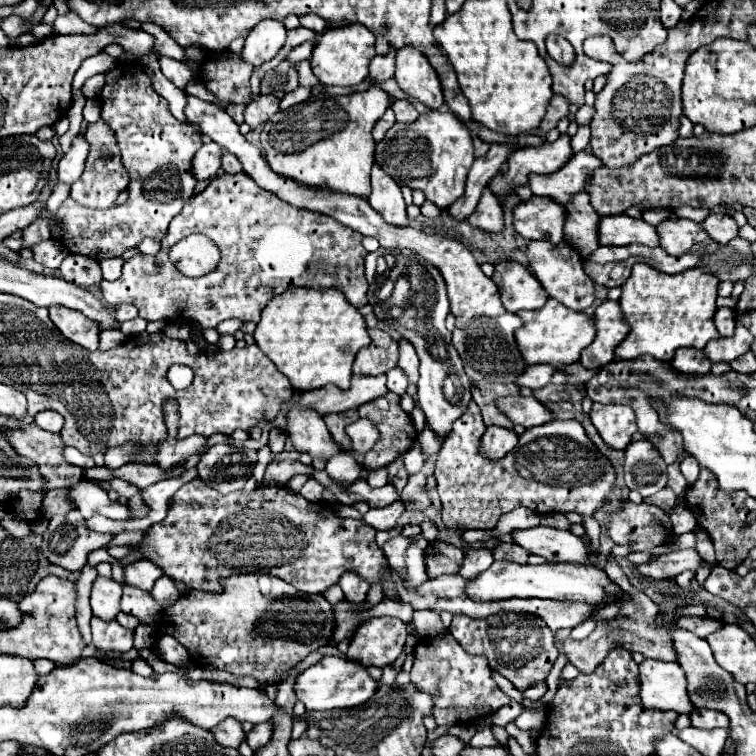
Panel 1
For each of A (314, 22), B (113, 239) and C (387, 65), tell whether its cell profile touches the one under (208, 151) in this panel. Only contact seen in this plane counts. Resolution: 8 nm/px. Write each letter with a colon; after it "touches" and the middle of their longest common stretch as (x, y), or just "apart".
A: apart
B: touches (192, 162)
C: apart

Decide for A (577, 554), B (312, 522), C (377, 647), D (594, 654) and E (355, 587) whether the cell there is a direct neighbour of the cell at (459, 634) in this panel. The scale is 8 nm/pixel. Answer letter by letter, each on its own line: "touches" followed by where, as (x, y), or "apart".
A: apart
B: touches (509, 611)
C: apart
D: touches (555, 645)
E: apart

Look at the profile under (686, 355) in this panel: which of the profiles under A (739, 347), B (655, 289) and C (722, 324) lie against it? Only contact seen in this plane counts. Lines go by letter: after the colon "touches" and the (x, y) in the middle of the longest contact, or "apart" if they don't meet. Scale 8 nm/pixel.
A: touches (706, 356)
B: touches (683, 347)
C: apart

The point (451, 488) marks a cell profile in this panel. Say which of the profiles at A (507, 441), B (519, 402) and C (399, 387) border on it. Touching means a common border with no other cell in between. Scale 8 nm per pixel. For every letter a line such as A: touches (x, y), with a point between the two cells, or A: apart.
A: touches (483, 455)
B: touches (540, 424)
C: apart

